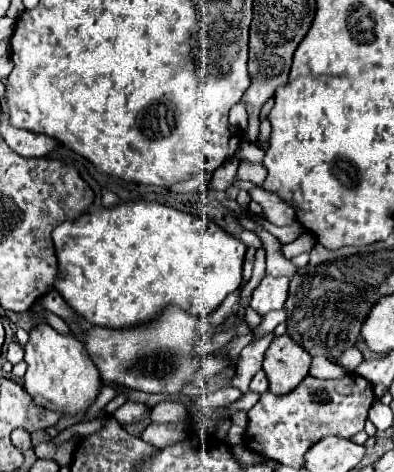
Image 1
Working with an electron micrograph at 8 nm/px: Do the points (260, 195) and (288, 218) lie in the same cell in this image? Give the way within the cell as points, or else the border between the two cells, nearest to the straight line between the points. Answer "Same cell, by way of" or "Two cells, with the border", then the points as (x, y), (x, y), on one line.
Same cell, by way of (276, 207)

